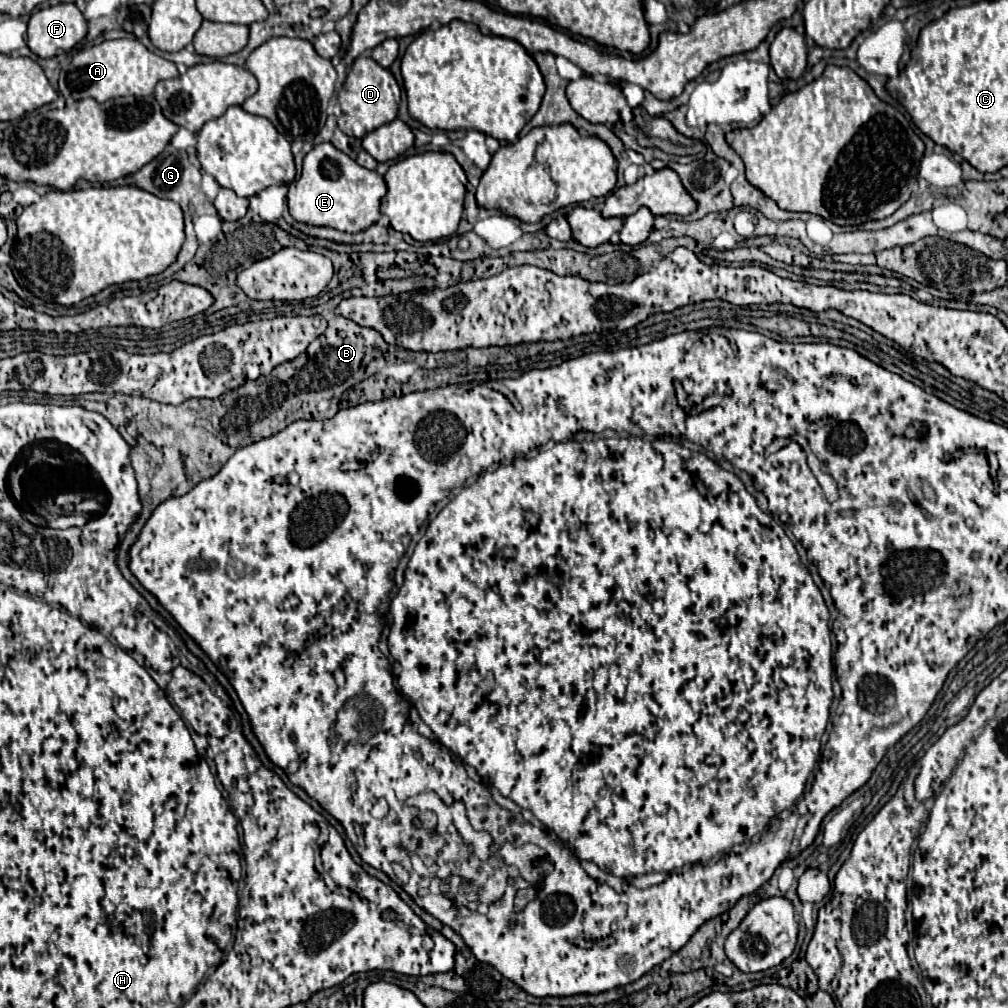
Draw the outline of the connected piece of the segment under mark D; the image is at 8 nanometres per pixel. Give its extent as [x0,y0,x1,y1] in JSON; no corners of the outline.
[338,56,401,138]

